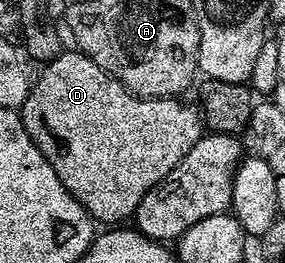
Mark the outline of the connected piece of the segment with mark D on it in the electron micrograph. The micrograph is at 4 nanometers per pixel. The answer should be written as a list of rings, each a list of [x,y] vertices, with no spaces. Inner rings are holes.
[[[77,50],[74,52],[61,51],[60,55],[55,56],[52,60],[47,61],[43,65],[44,68],[40,72],[40,77],[35,77],[34,83],[28,89],[28,98],[26,102],[19,108],[20,121],[26,126],[26,134],[30,134],[30,138],[34,142],[34,146],[38,146],[38,150],[42,150],[42,154],[50,162],[50,166],[54,166],[54,174],[58,174],[58,178],[62,182],[62,186],[66,186],[66,190],[70,190],[70,194],[74,194],[74,198],[78,198],[78,202],[86,209],[88,215],[93,221],[104,223],[104,226],[116,226],[127,218],[135,217],[136,208],[142,202],[142,198],[154,186],[158,186],[158,182],[162,182],[166,178],[166,174],[170,174],[170,170],[174,170],[174,166],[178,166],[178,162],[182,162],[182,158],[186,158],[186,154],[190,154],[190,150],[200,141],[202,135],[202,112],[199,107],[191,108],[188,104],[183,104],[180,98],[141,98],[135,96],[121,80],[115,80],[109,72],[102,70],[102,66],[98,66],[83,52]]]

